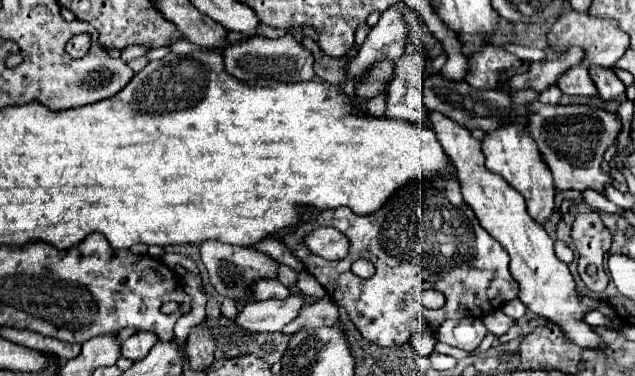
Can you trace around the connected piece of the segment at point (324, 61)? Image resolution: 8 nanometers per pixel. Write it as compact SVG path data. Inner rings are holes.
M303 40L305 46L309 46L309 50L315 56L315 72L319 78L323 78L329 84L341 84L347 80L347 58L329 58L327 54L321 54L321 48L313 42L313 40Z

